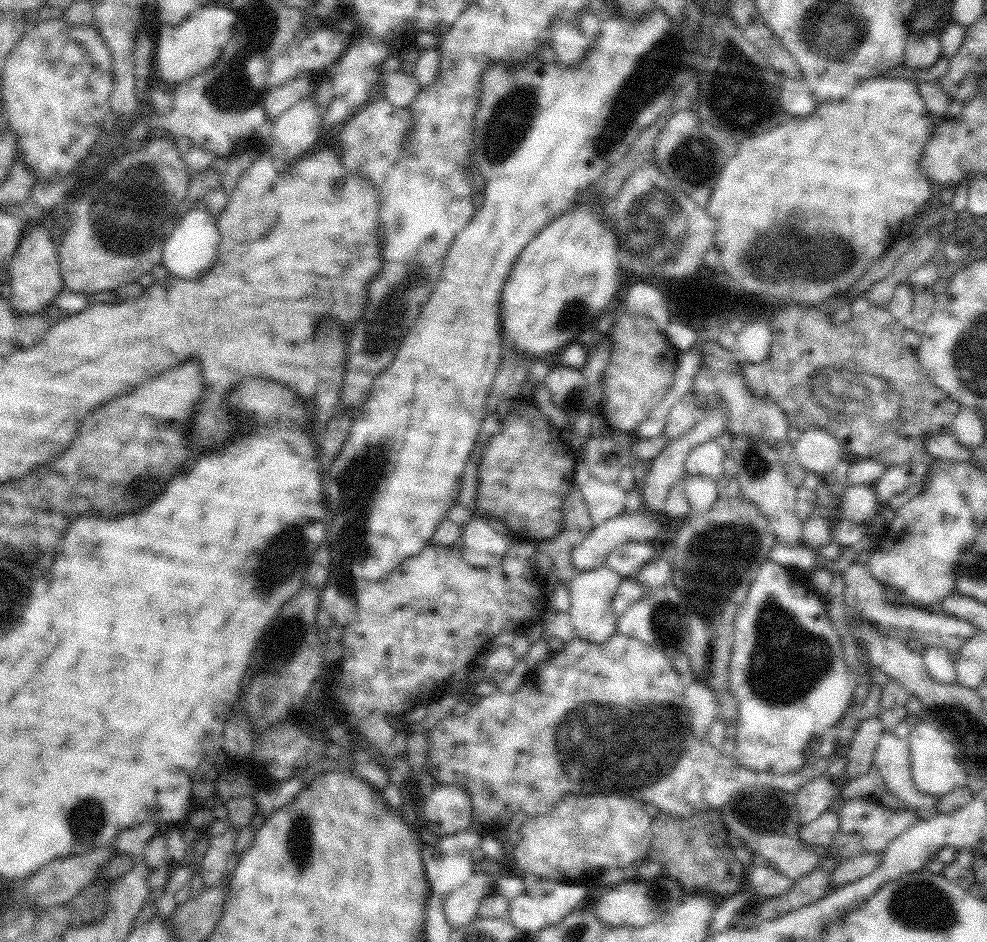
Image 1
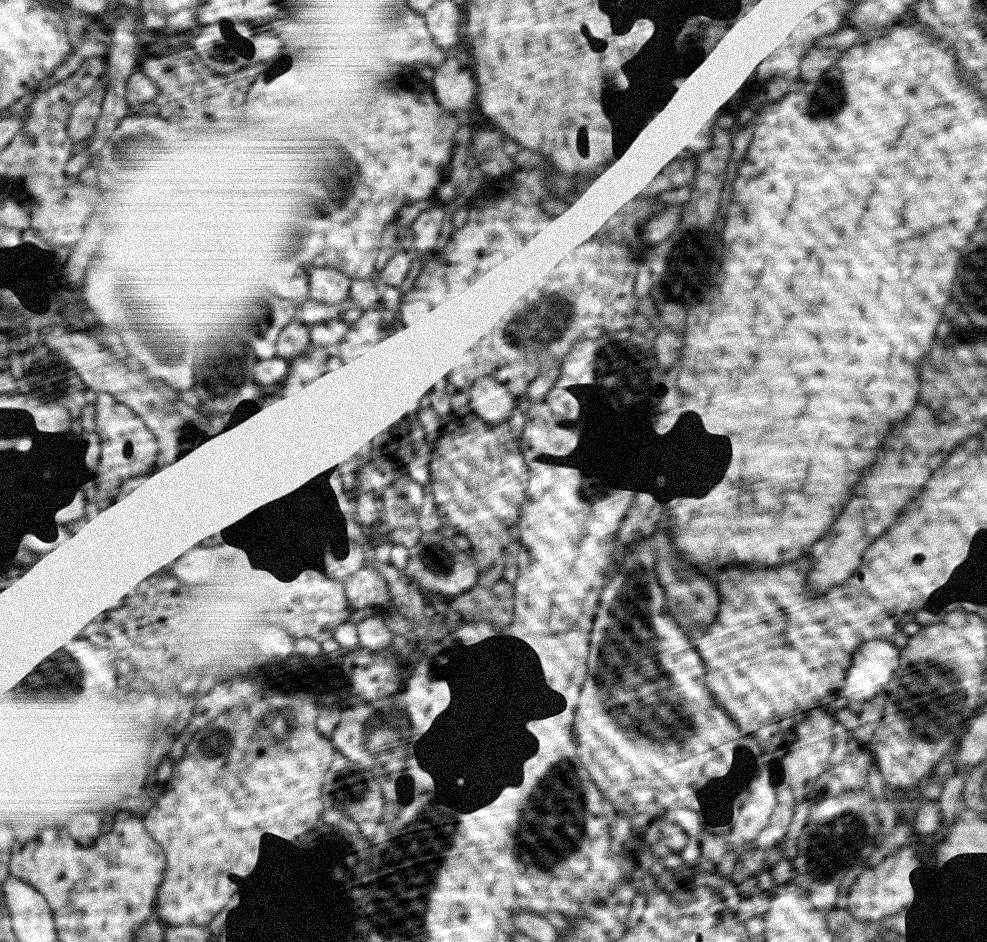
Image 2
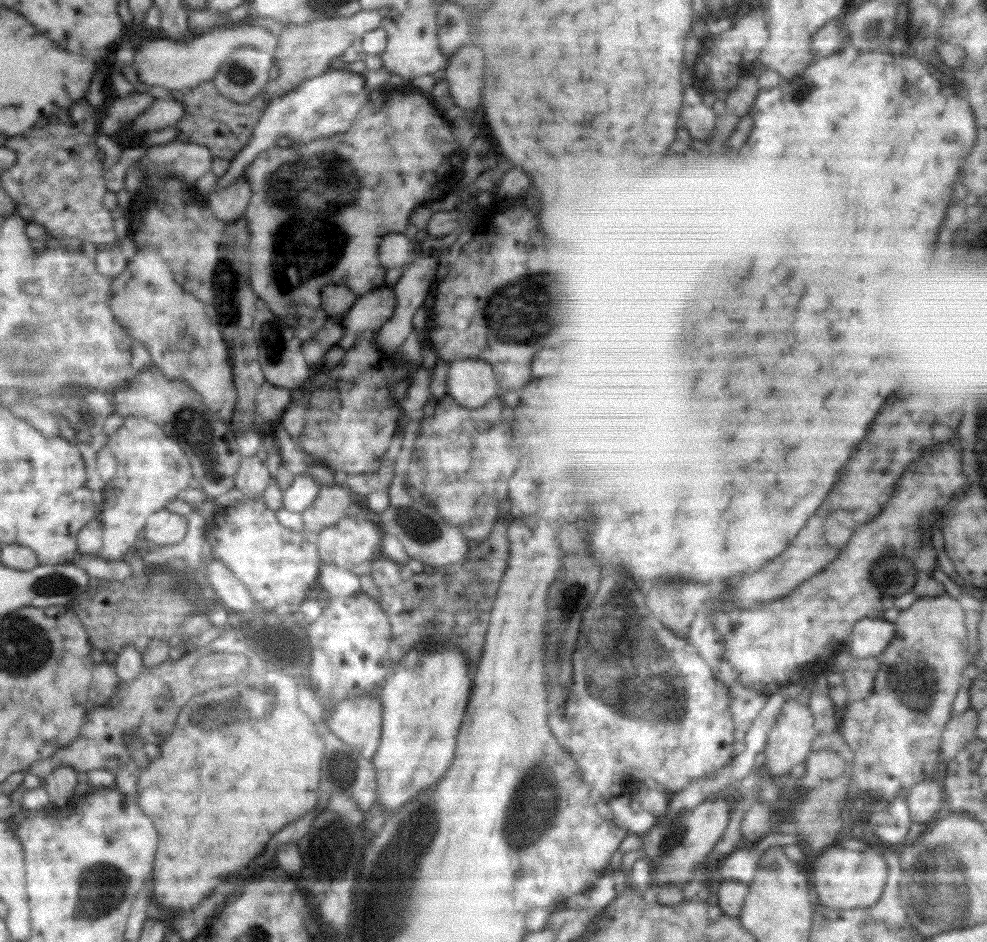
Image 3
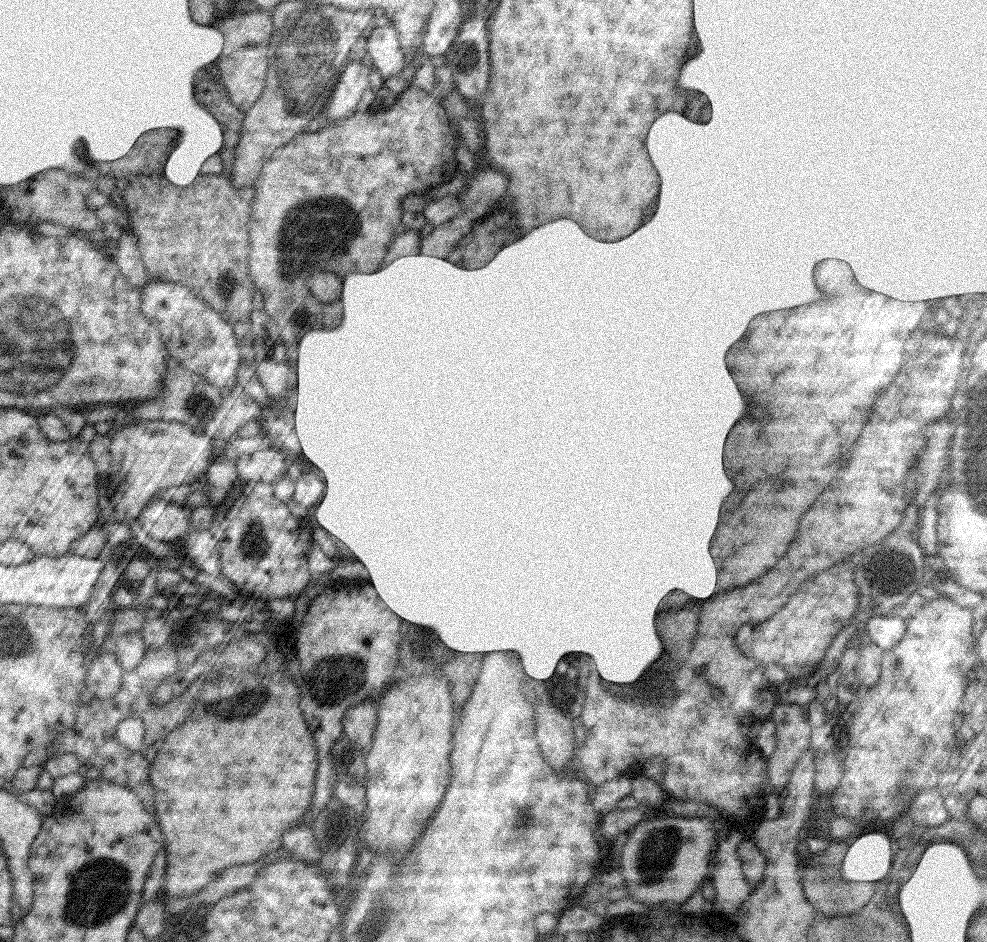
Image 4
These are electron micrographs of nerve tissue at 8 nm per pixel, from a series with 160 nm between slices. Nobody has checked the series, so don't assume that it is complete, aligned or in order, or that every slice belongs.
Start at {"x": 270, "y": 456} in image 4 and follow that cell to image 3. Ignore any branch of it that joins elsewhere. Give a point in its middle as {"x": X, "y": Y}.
{"x": 252, "y": 478}

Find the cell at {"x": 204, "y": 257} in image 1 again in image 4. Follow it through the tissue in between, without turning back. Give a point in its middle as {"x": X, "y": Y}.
{"x": 886, "y": 631}

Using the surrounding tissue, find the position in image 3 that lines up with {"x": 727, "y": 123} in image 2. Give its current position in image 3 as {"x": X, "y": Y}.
{"x": 714, "y": 108}

